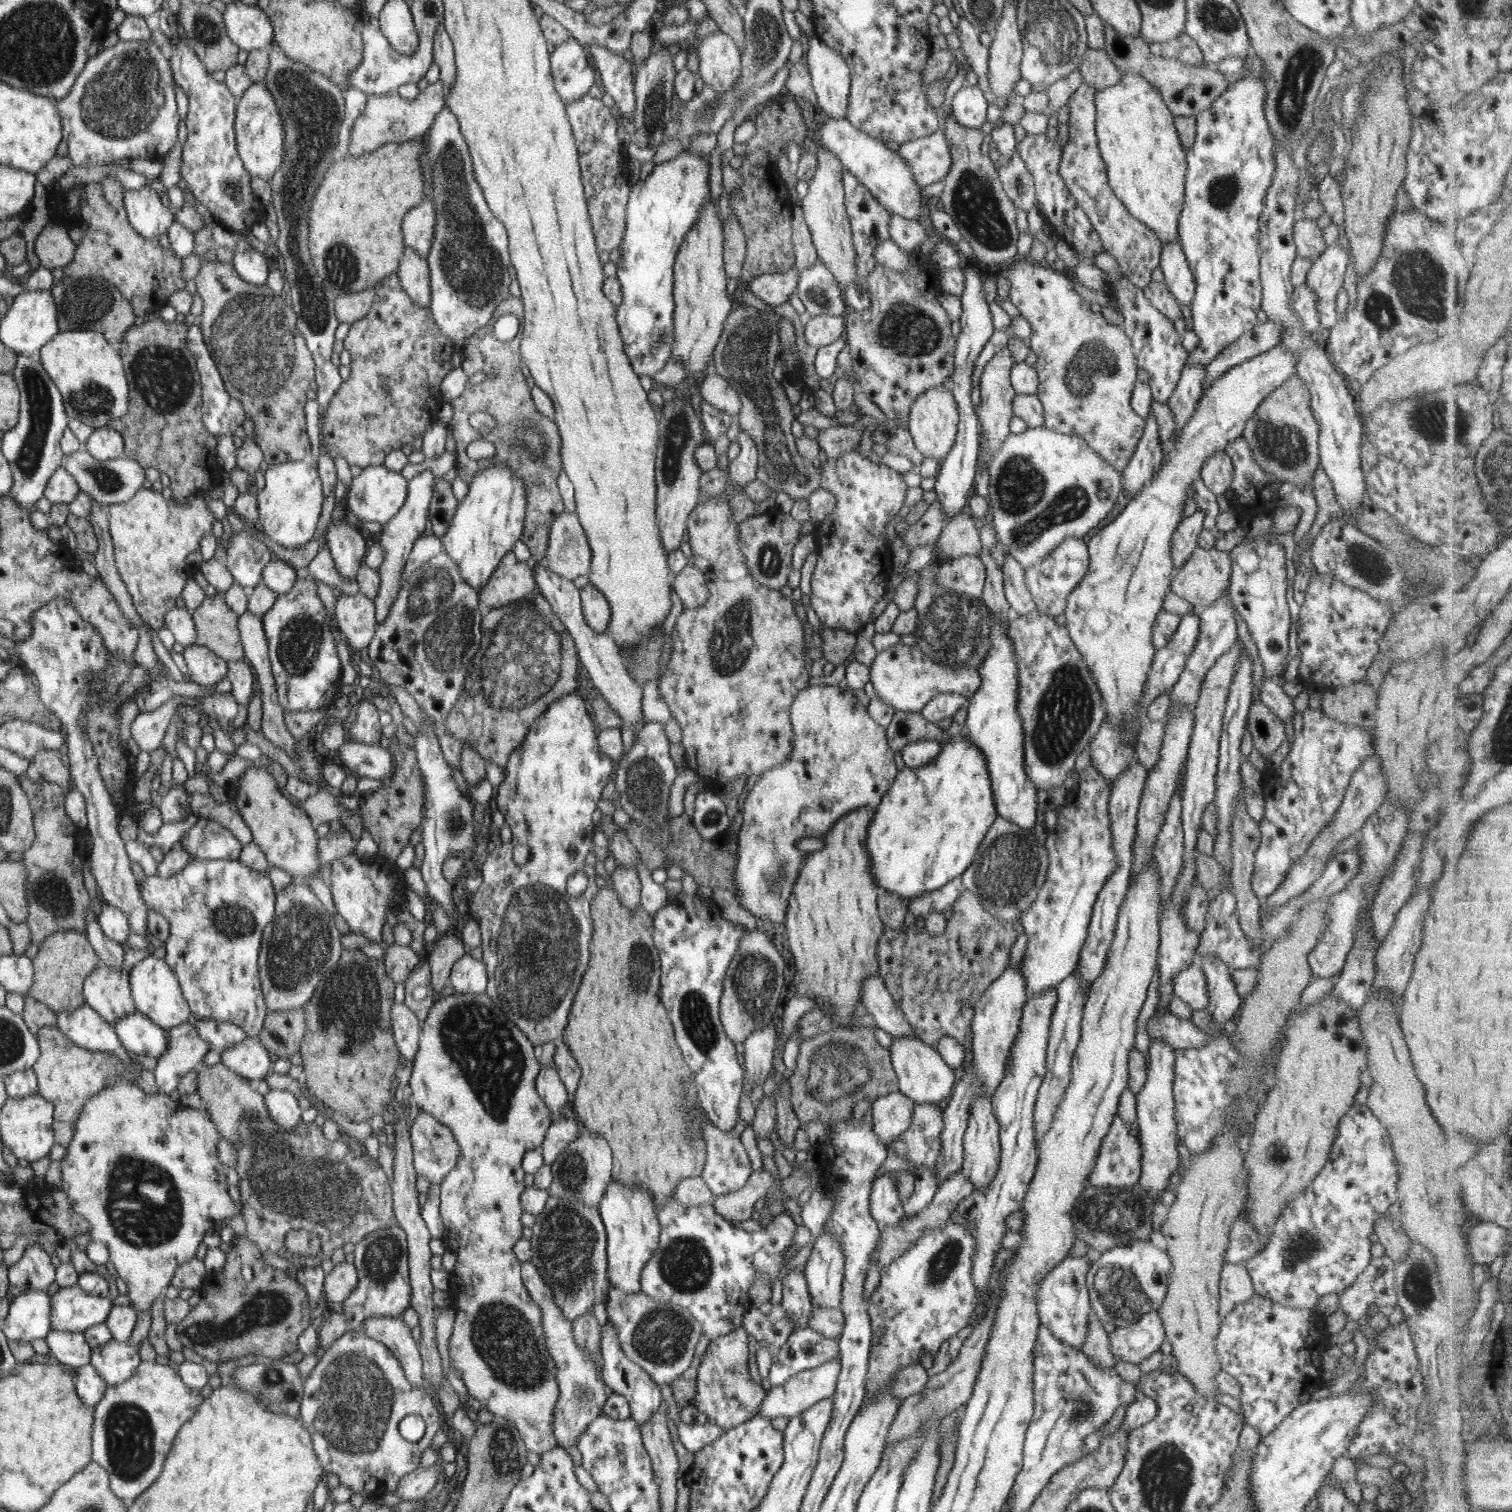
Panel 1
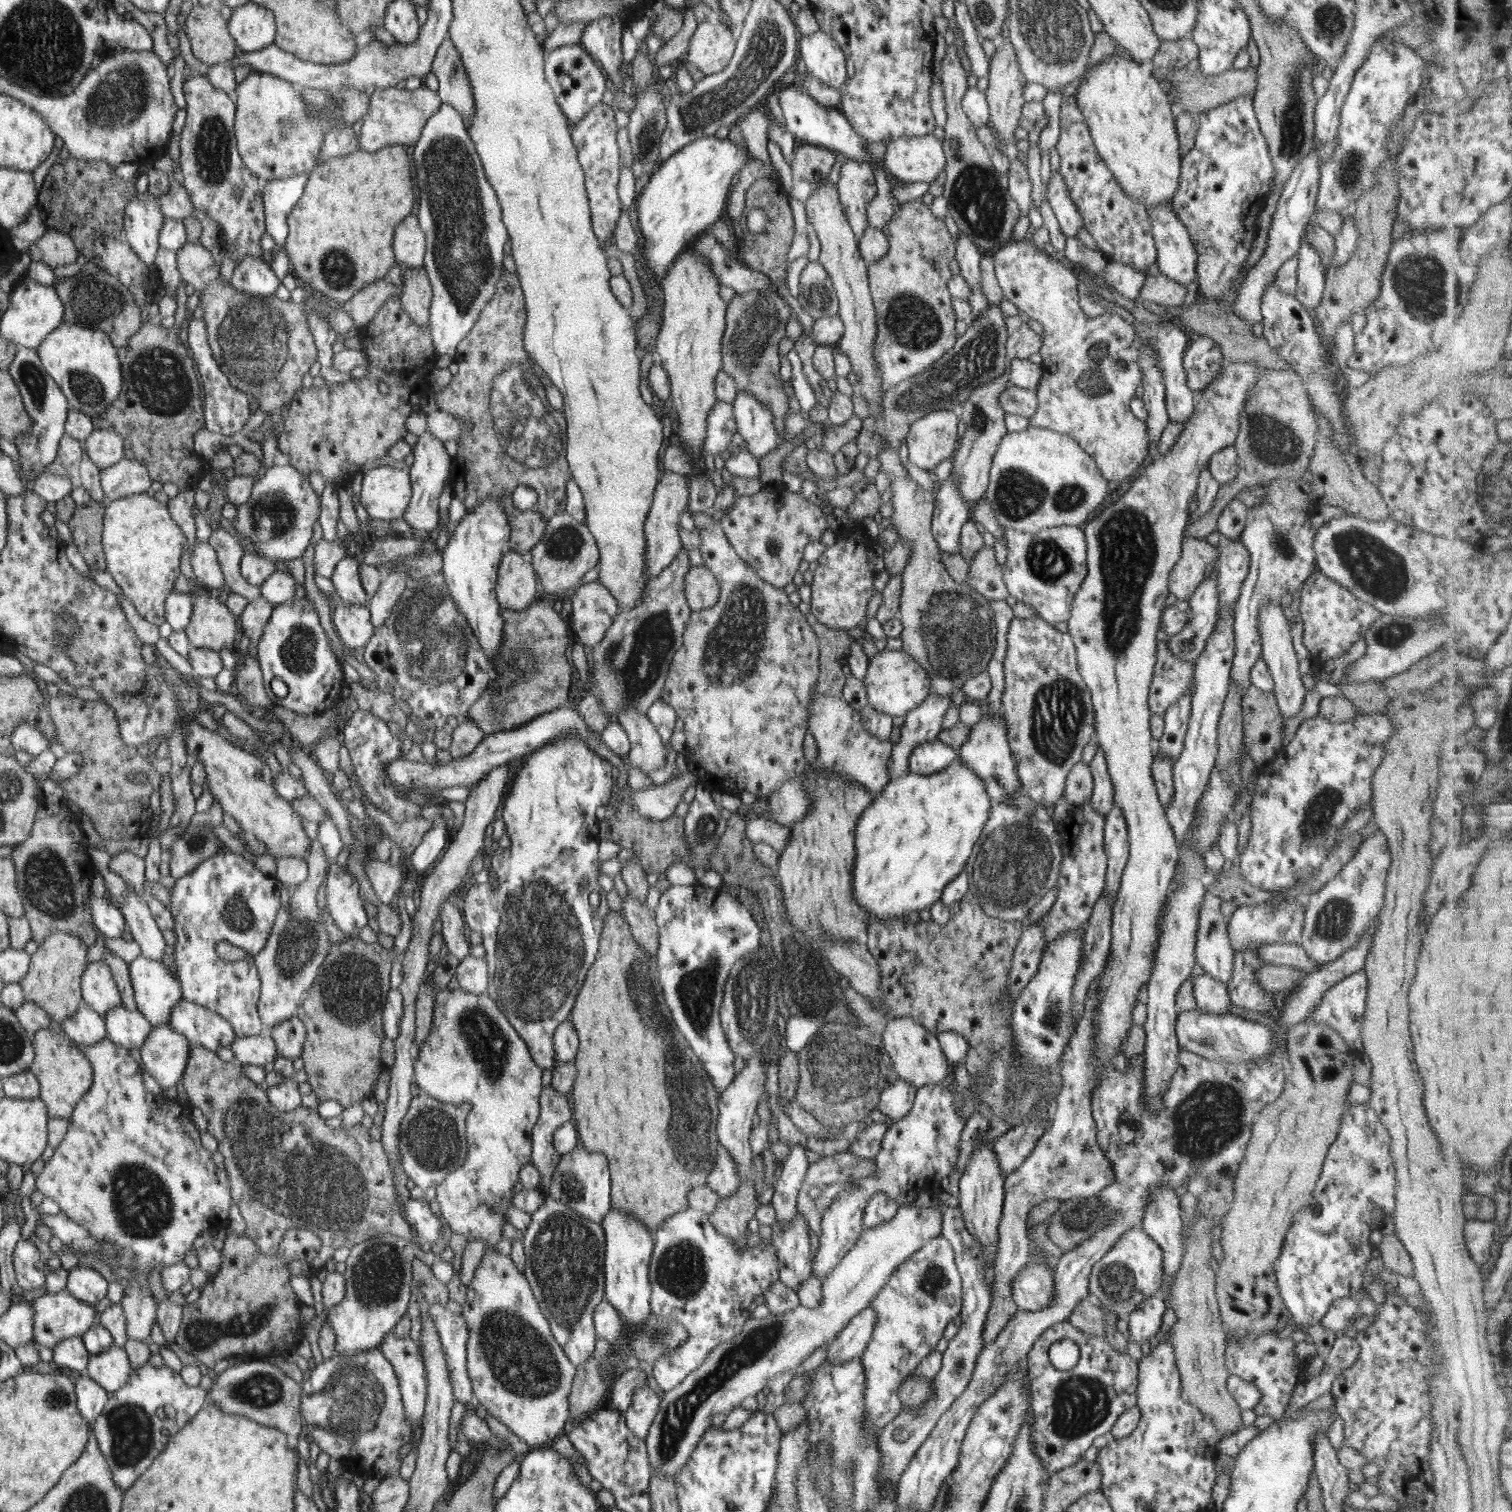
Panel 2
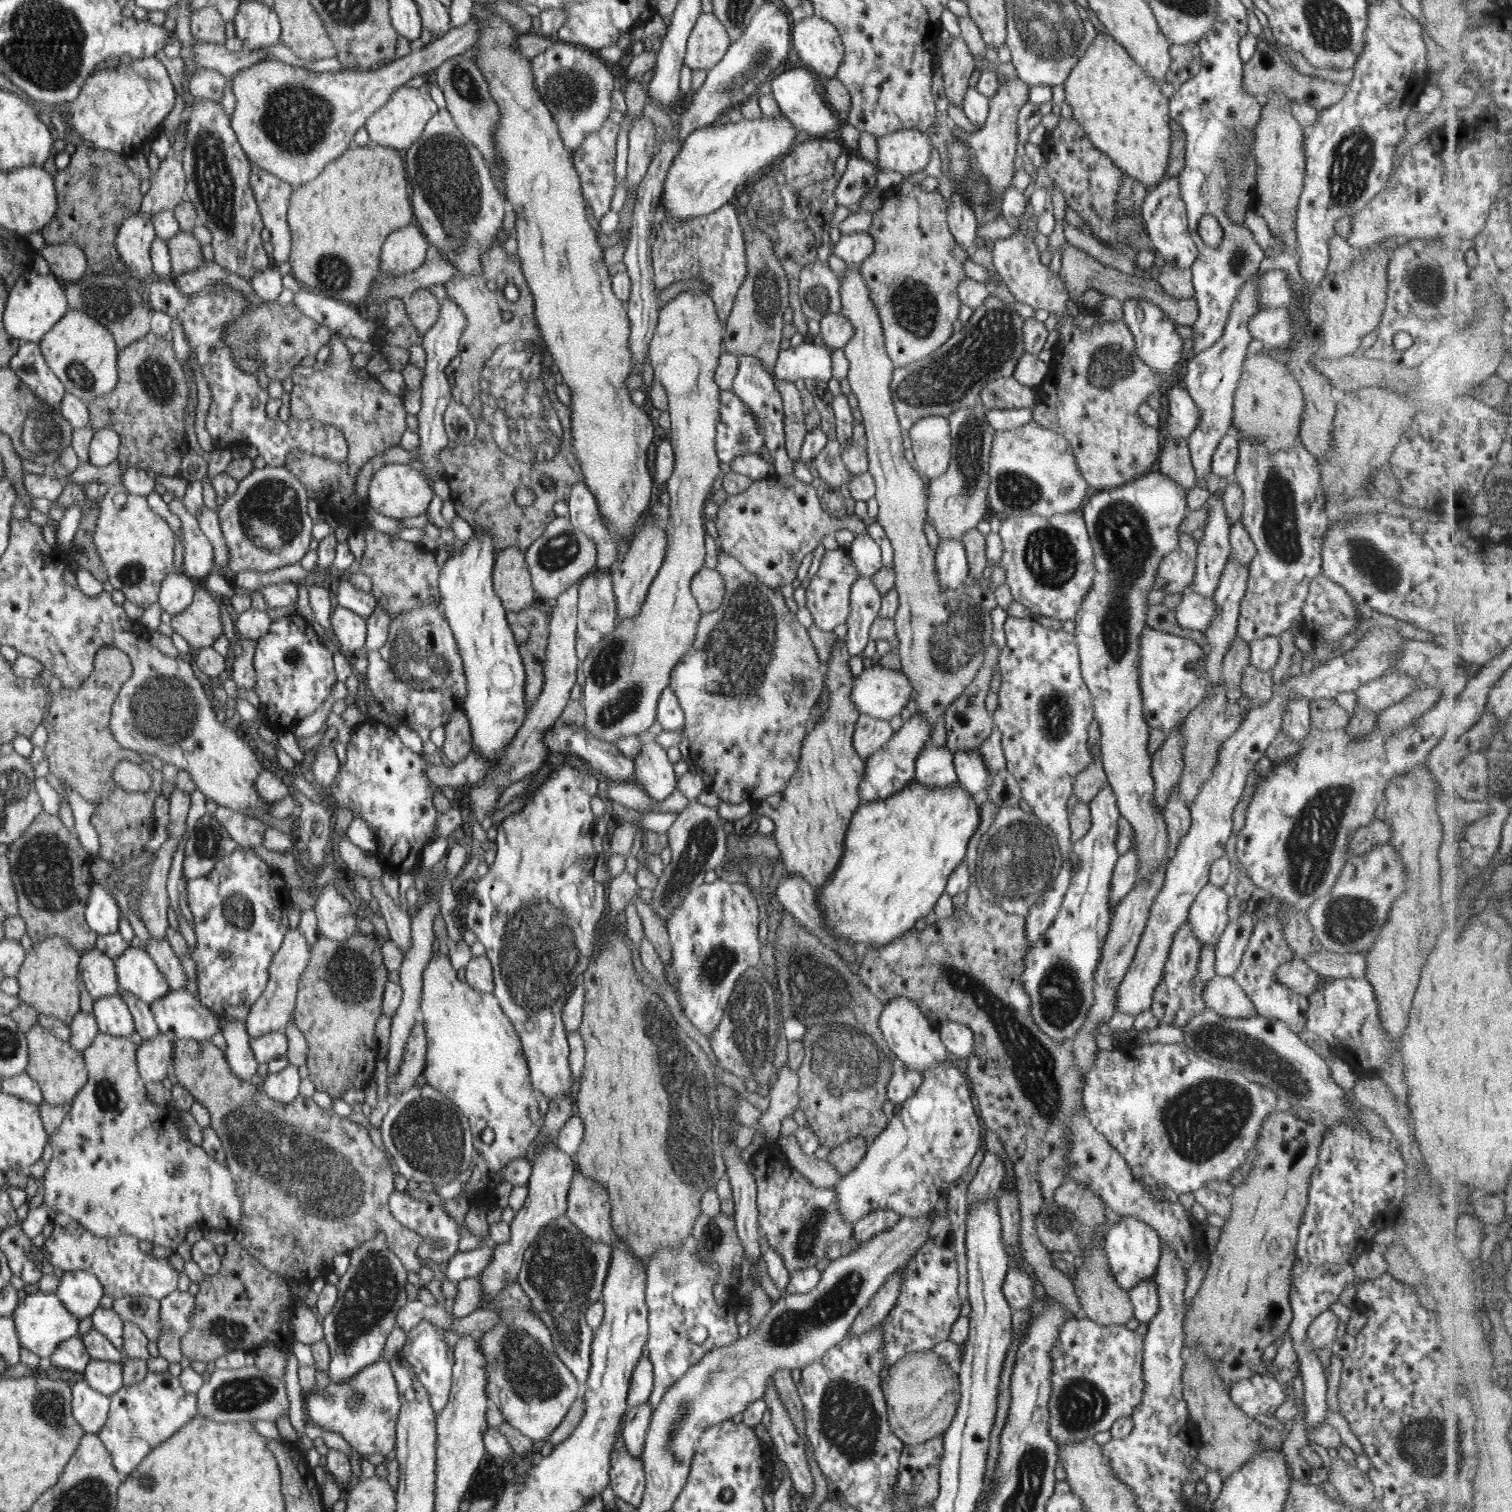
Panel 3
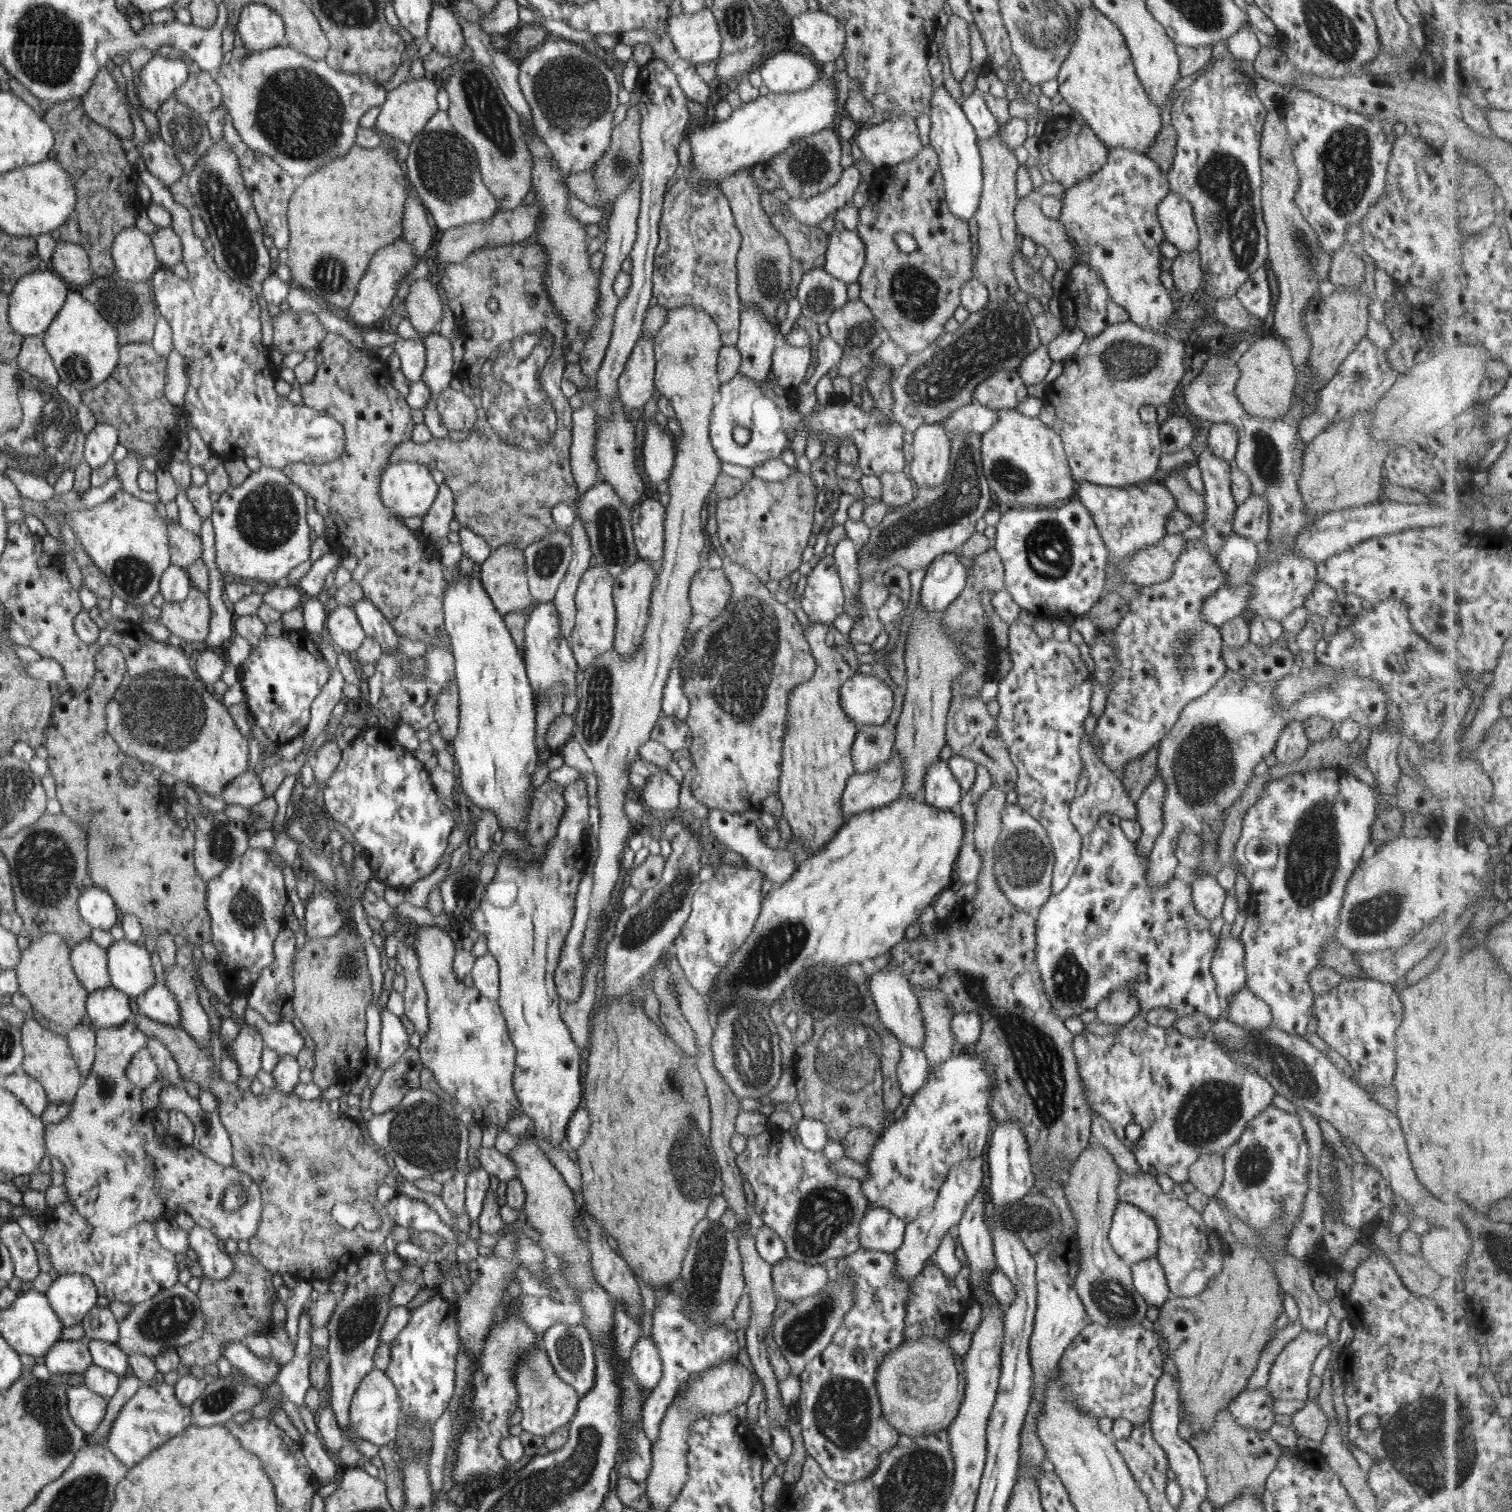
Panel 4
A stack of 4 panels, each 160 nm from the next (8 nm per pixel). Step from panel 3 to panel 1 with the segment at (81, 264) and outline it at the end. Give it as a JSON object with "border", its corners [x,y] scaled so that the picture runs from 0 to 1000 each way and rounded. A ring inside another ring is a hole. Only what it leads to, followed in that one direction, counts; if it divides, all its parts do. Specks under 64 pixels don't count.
{"border":[[[32,147],[23,159],[23,167],[26,175],[32,178],[42,177],[50,171],[51,163],[45,153]]]}

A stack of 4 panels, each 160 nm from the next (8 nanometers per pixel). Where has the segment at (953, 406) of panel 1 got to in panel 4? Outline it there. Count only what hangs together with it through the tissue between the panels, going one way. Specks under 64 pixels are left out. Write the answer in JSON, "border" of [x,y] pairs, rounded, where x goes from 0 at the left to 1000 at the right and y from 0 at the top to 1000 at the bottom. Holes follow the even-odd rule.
{"border":[[[624,279],[609,281],[604,286],[602,317],[606,323],[622,322],[627,315],[629,291]]]}

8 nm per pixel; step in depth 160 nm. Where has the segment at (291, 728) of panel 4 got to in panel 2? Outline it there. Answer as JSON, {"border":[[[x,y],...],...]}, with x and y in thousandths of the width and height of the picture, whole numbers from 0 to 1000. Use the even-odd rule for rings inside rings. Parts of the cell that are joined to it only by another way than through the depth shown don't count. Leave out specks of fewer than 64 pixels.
{"border":[[[202,395],[198,397],[183,400],[179,408],[175,415],[171,425],[171,436],[174,453],[178,459],[180,466],[187,467],[197,472],[208,474],[212,470],[218,469],[226,460],[226,440],[222,433],[217,429],[217,422],[214,415],[210,411],[209,401]],[[185,448],[190,454],[190,459],[188,462],[180,459],[179,451]]]}

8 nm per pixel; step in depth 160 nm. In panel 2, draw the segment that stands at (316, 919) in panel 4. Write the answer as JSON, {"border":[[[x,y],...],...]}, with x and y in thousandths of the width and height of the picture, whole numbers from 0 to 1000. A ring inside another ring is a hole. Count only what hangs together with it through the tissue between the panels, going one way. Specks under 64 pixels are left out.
{"border":[[[218,571],[216,583],[216,599],[221,611],[228,618],[237,618],[242,611],[243,606],[237,590],[235,582],[231,579],[230,574]]]}

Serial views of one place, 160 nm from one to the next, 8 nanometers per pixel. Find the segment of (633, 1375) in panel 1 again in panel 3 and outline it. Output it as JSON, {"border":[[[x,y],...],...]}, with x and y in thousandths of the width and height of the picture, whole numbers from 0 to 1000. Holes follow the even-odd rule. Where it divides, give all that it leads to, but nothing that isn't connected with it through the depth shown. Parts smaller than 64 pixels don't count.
{"border":[[[429,927],[416,931],[411,941],[411,949],[415,958],[415,962],[425,964],[427,950],[433,931]]]}

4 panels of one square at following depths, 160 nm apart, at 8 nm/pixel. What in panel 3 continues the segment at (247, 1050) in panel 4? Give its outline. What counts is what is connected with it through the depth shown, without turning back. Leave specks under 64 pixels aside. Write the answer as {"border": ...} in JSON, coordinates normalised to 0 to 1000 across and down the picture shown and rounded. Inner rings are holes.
{"border":[[[191,613],[187,626],[180,634],[179,648],[177,648],[177,654],[174,656],[175,659],[172,658],[172,661],[169,661],[162,675],[165,687],[188,681],[192,677],[192,671],[195,669],[198,648],[200,647],[201,642],[203,642],[203,638],[206,635],[206,627],[206,626],[202,624],[202,620],[198,614]]]}

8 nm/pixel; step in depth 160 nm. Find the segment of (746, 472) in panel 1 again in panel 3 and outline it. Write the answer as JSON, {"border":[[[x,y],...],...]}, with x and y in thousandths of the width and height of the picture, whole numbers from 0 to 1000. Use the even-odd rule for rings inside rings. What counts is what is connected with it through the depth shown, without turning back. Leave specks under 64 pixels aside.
{"border":[[[489,235],[489,243],[485,251],[485,259],[491,265],[491,267],[495,272],[497,272],[497,275],[500,276],[500,282],[505,290],[505,295],[508,296],[509,302],[512,303],[513,313],[515,314],[524,312],[525,306],[521,301],[519,296],[519,286],[519,270],[516,259],[513,258],[512,249],[508,247],[505,241],[500,236]]]}

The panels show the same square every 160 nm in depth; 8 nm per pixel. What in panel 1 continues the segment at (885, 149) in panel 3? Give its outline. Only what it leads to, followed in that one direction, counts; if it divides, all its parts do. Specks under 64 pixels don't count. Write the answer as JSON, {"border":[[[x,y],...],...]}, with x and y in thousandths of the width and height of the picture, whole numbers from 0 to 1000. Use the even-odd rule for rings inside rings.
{"border":[[[638,39],[636,43],[633,47],[632,50],[628,54],[624,62],[624,70],[623,70],[623,74],[620,81],[621,85],[614,90],[604,92],[595,96],[594,103],[601,108],[601,110],[603,111],[604,119],[608,124],[611,124],[618,120],[622,120],[628,114],[628,110],[630,110],[630,104],[628,104],[628,99],[626,96],[626,91],[625,91],[625,78],[629,73],[629,67],[631,62],[636,58],[637,54],[640,51],[640,46],[642,46],[641,41]]]}

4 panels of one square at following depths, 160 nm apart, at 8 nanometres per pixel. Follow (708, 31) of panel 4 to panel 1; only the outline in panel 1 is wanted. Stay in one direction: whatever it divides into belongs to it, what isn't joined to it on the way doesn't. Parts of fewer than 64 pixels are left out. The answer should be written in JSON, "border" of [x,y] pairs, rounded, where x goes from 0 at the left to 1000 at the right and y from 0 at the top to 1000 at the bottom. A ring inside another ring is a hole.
{"border":[[[479,21],[469,22],[460,32],[465,54],[474,61],[485,59],[489,50],[489,31]]]}

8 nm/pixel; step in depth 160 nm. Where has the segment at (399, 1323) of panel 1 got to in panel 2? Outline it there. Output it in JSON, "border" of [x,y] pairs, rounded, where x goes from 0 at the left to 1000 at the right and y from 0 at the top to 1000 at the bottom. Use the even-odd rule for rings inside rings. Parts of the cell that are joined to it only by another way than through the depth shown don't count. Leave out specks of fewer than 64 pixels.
{"border":[[[258,881],[251,893],[261,904],[270,940],[274,942],[276,948],[278,948],[283,913],[278,892],[271,884],[265,885],[261,883],[261,881]]]}

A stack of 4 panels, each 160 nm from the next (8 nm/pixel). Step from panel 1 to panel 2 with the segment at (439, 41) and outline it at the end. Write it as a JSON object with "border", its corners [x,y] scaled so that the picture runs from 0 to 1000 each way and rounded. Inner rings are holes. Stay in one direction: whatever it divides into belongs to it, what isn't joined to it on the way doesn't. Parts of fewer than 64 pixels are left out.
{"border":[[[297,25],[294,26],[291,29],[285,44],[285,48],[290,52],[289,61],[292,64],[294,69],[303,72],[308,82],[310,82],[310,79],[315,74],[314,62],[304,35]]]}

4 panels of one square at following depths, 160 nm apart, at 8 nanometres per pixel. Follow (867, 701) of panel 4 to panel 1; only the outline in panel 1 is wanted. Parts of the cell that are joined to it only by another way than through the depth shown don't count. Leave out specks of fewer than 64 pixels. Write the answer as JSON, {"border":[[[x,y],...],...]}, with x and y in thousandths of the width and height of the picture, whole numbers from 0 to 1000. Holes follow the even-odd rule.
{"border":[[[594,425],[582,431],[575,442],[575,451],[581,462],[597,471],[609,470],[617,460],[622,458],[631,458],[642,462],[648,455],[649,446],[640,440],[624,440],[616,437],[606,427]]]}

